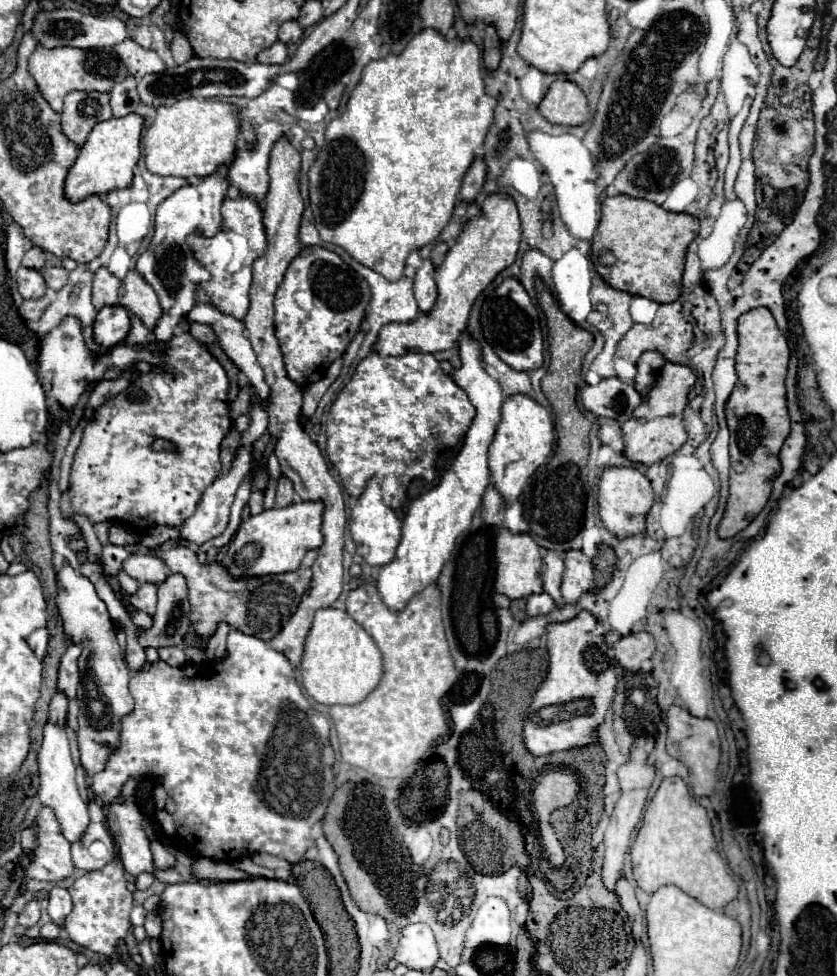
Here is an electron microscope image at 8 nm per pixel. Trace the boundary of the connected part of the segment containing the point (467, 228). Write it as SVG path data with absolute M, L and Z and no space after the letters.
M502 192L486 194L482 202L482 212L464 224L456 244L448 250L446 242L438 242L430 252L430 260L436 266L434 278L438 284L438 298L432 310L426 314L420 312L420 316L412 322L384 324L378 340L372 346L374 352L378 352L380 356L400 356L408 350L434 354L454 348L466 330L466 320L476 296L496 278L498 272L502 272L516 260L518 242L520 218L512 196Z

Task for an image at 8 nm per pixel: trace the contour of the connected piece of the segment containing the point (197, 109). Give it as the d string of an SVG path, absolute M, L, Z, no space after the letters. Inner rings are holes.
M184 98L172 106L158 106L156 120L144 136L146 168L160 176L210 176L218 166L230 164L238 150L238 114L220 100Z

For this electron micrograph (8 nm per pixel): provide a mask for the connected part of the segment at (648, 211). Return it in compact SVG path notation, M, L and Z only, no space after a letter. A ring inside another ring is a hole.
M612 196L602 202L602 218L592 236L590 258L594 270L616 290L650 298L654 302L674 302L680 290L680 278L684 272L684 256L690 242L696 238L698 220L690 214L666 212L662 206L632 198ZM602 250L610 250L616 258L612 266L600 262Z

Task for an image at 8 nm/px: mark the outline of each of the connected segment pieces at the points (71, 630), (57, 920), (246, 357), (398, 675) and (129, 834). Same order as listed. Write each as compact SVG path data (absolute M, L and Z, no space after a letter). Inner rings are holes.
M62 562L62 568L56 572L56 580L56 606L62 618L64 634L70 642L82 646L82 654L78 656L80 686L76 696L80 702L78 746L82 768L86 770L86 778L90 782L92 774L104 770L108 754L116 750L116 742L120 736L120 718L132 712L132 696L128 692L130 670L116 642L116 626L108 614L106 604L98 598L94 584L78 570L74 570L68 562Z
M54 886L50 890L50 898L48 898L48 914L52 918L54 924L62 926L64 922L64 916L68 916L72 910L72 898L70 898L70 892L66 888L60 888L60 886Z
M196 304L192 308L192 322L206 324L214 330L222 350L248 376L252 388L260 394L260 398L266 400L270 390L268 384L264 382L264 372L256 362L256 354L244 334L244 324L238 322L236 318L228 318L226 314L220 314L220 310L216 310L210 304Z
M372 584L358 586L346 600L348 614L374 638L384 658L384 674L378 686L358 704L330 706L342 758L380 778L396 778L414 760L448 732L442 696L458 678L448 654L444 624L440 616L440 590L428 586L412 598L408 608L392 614L378 598Z
M128 780L120 792L124 800L110 802L108 828L118 840L120 858L124 862L126 872L138 876L140 872L152 872L152 850L146 820L132 802L134 788L136 780Z

